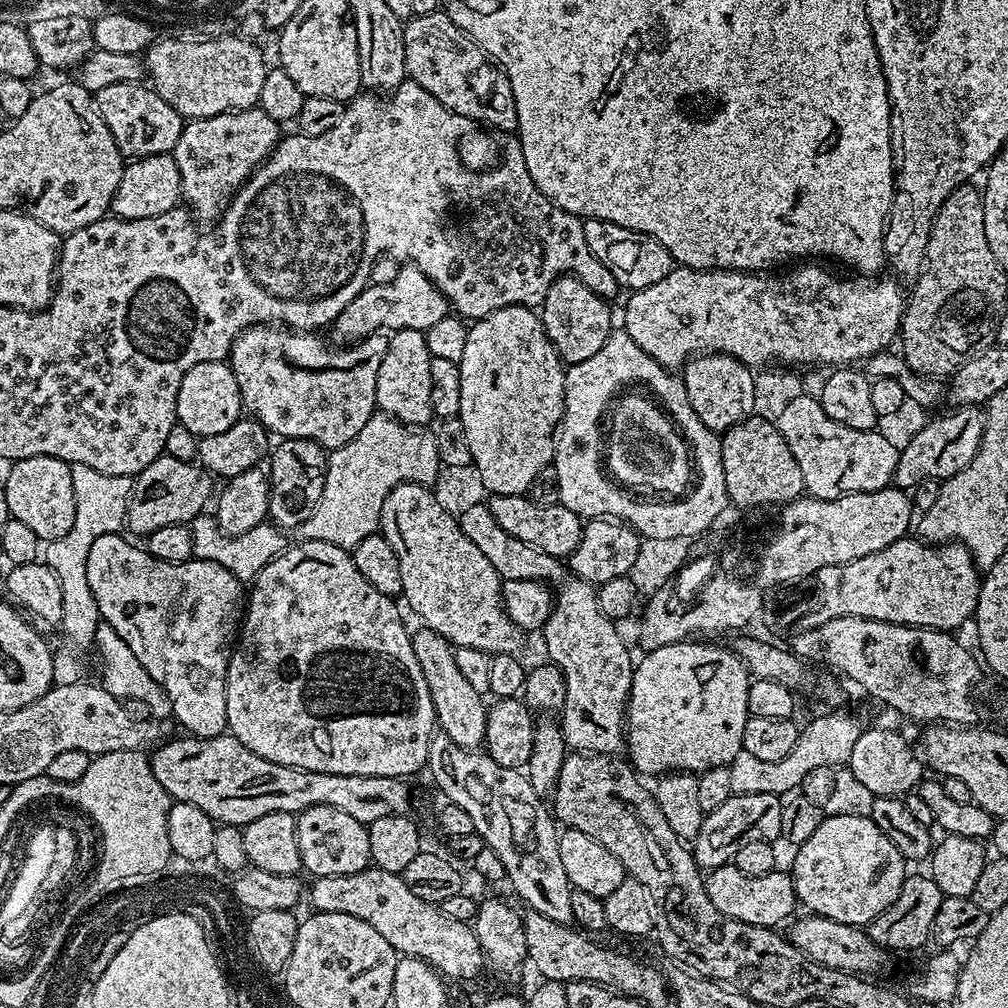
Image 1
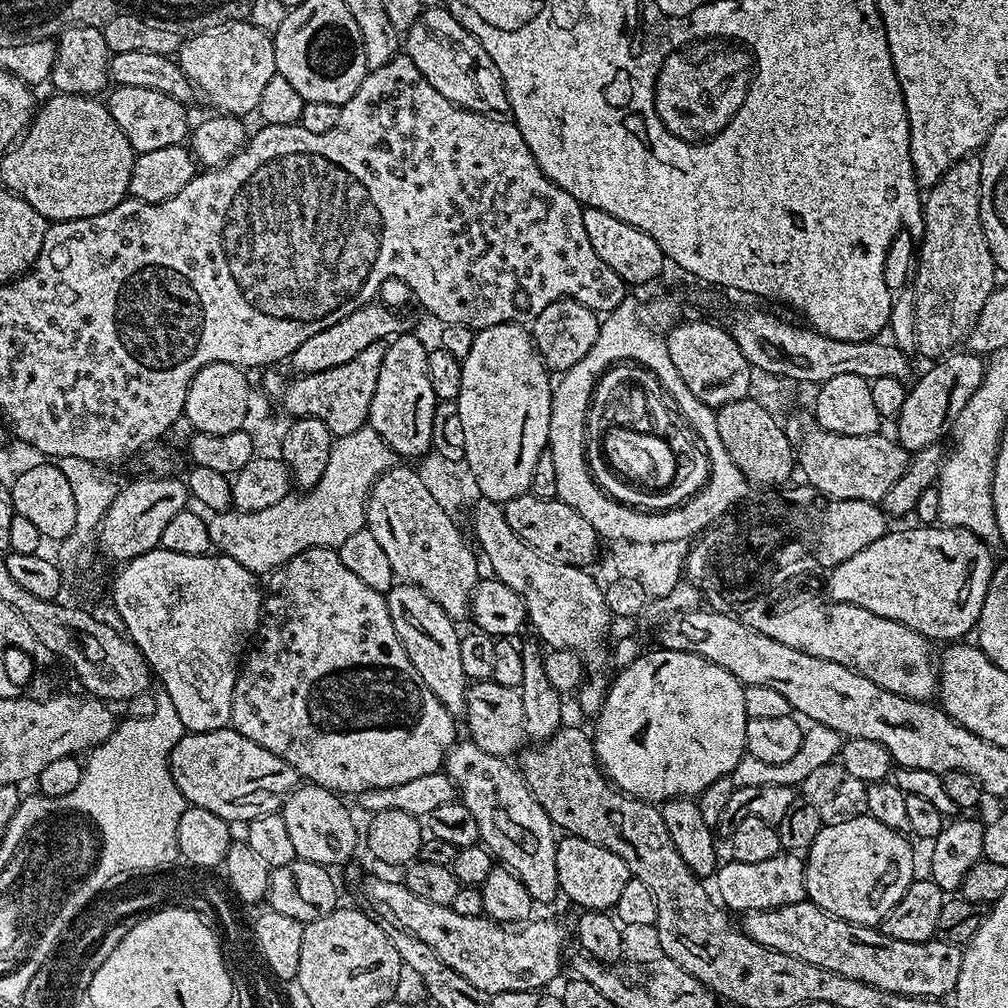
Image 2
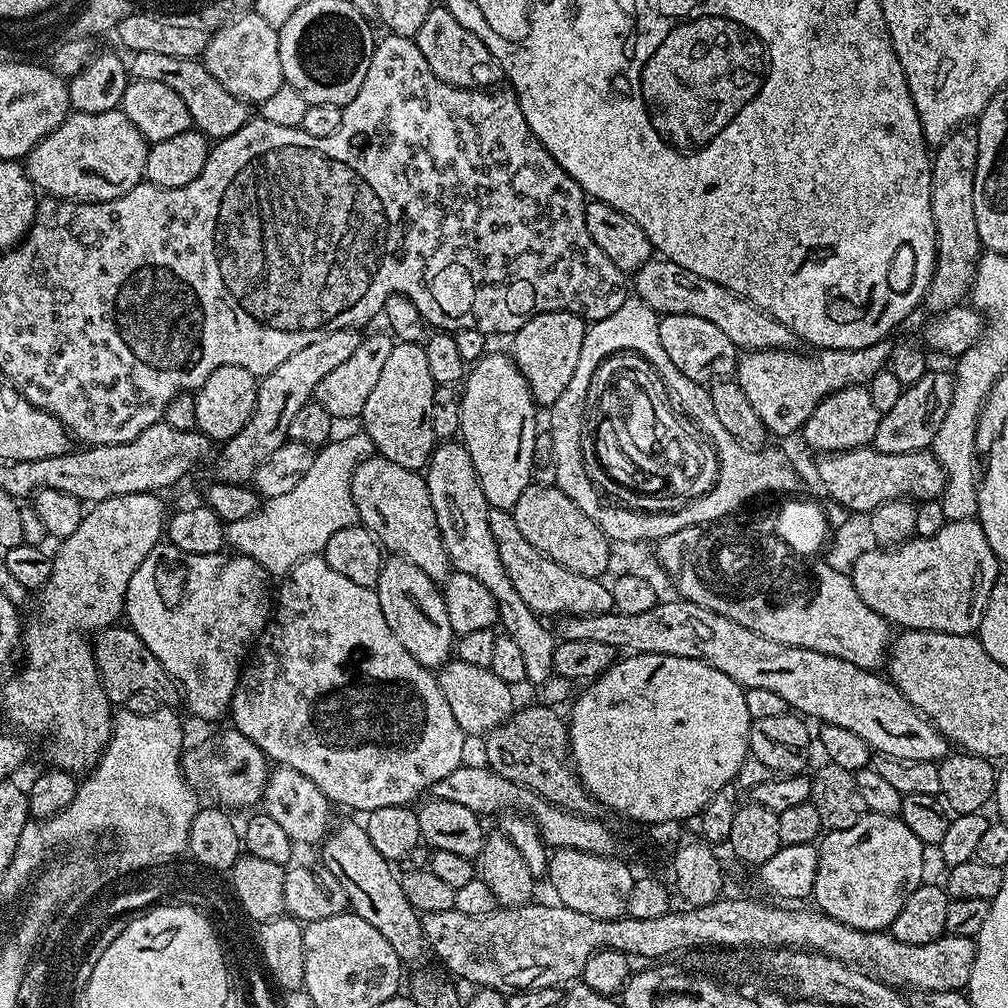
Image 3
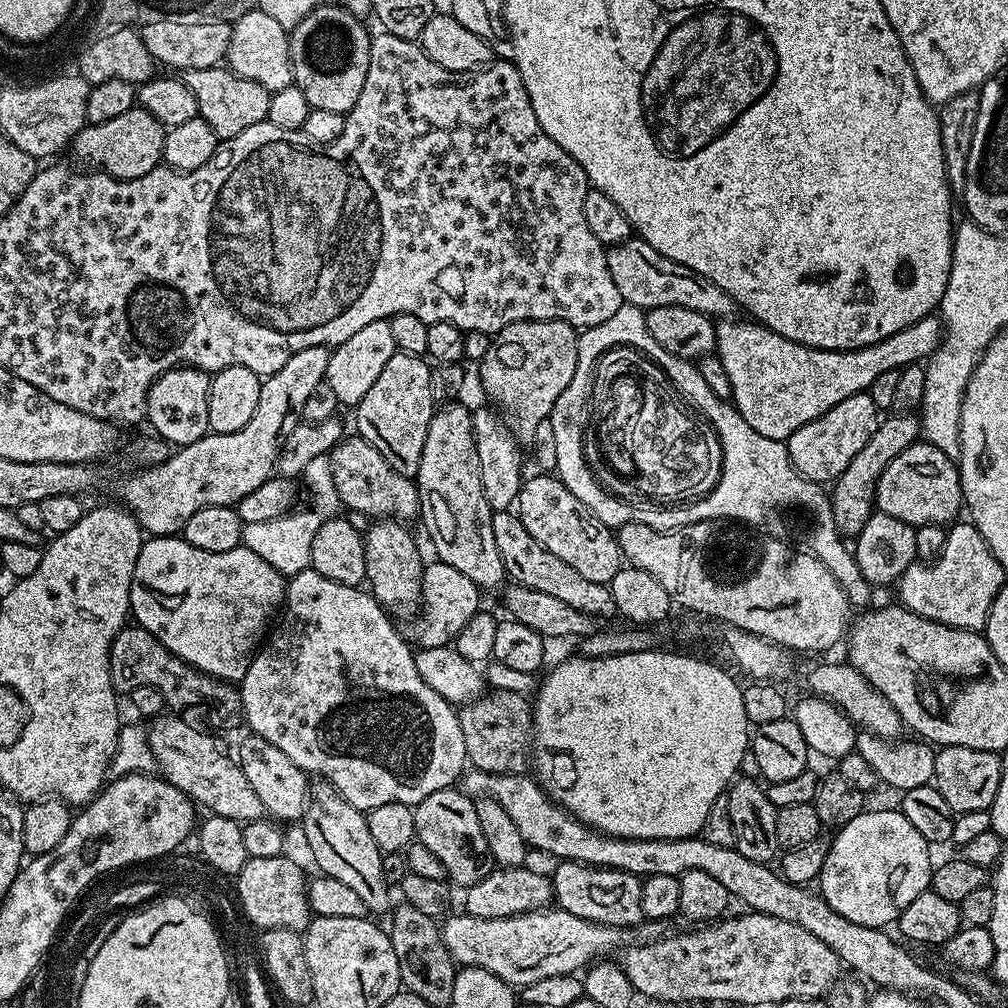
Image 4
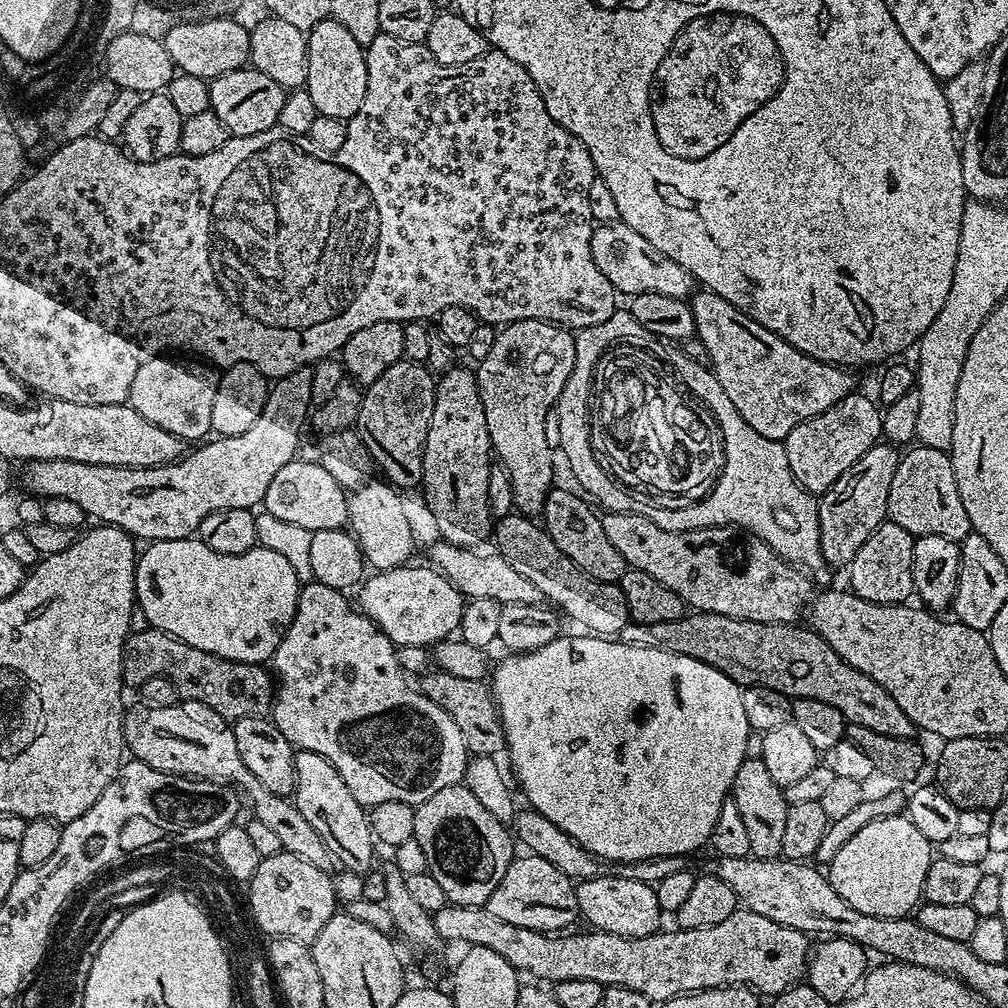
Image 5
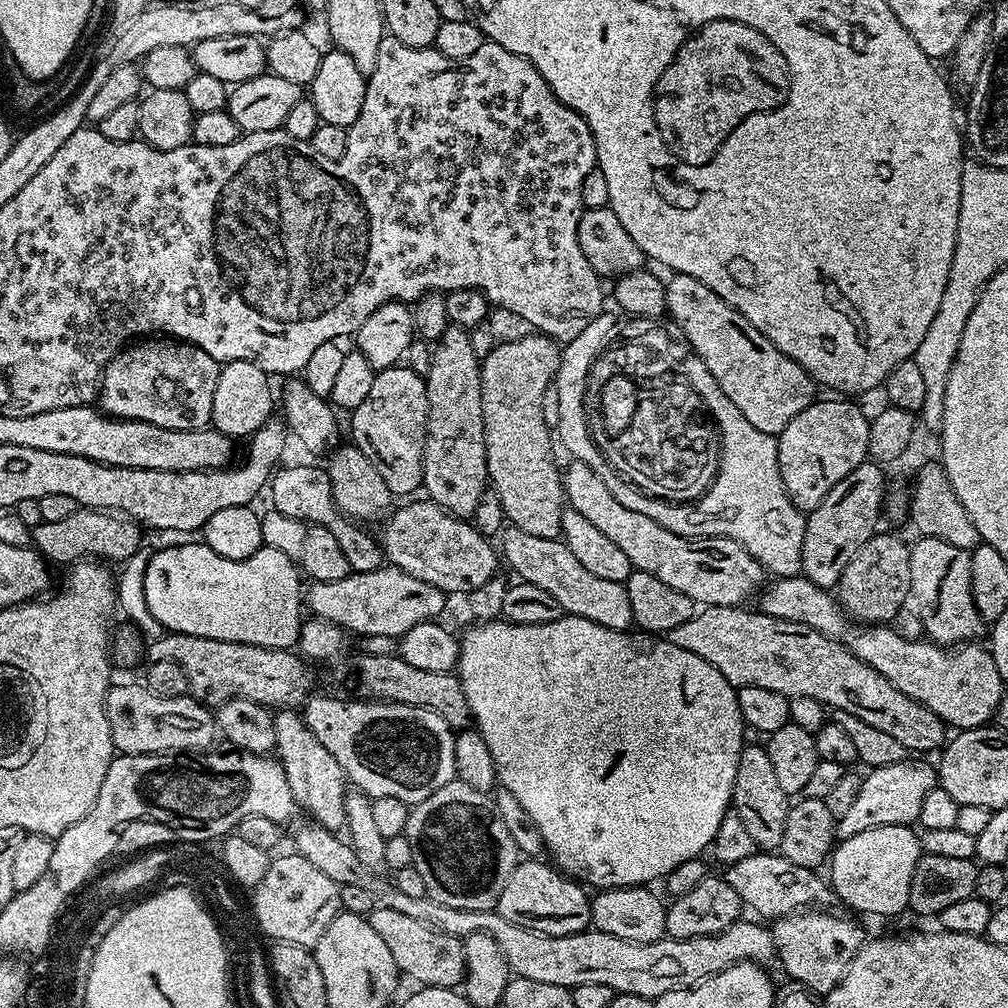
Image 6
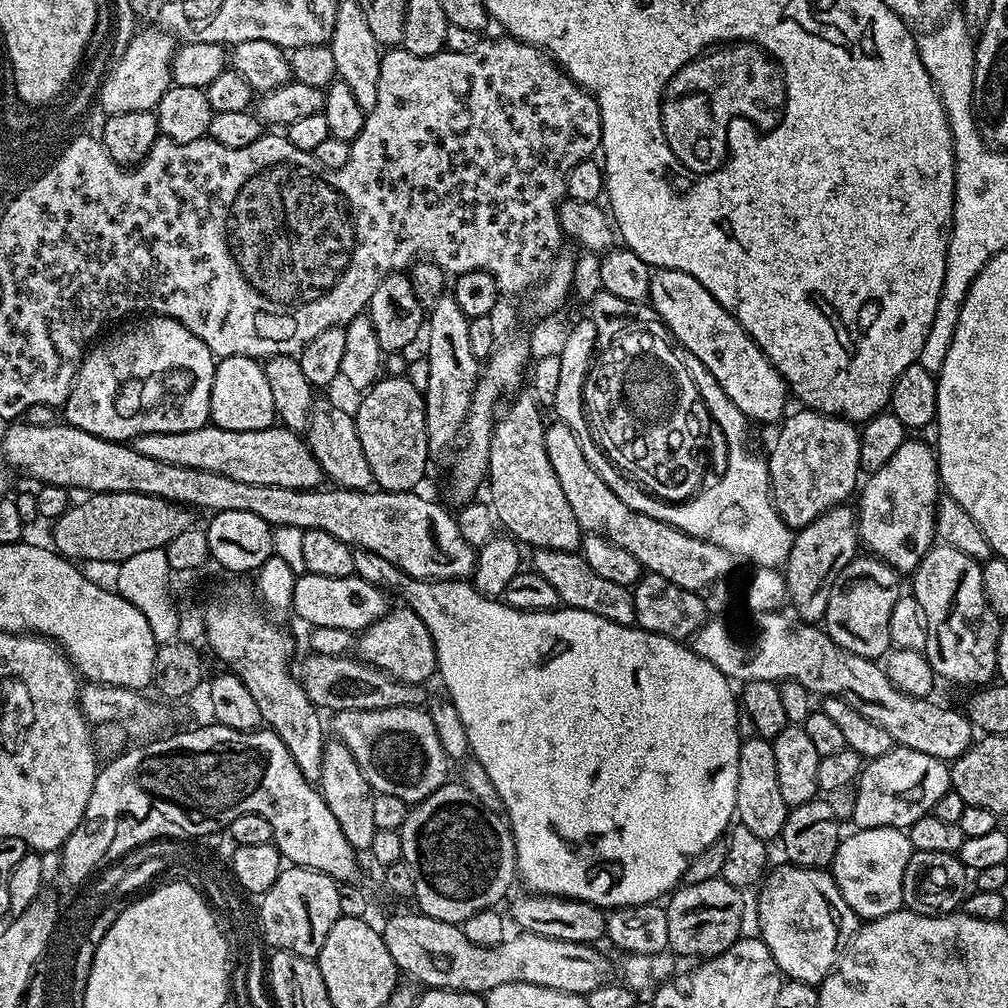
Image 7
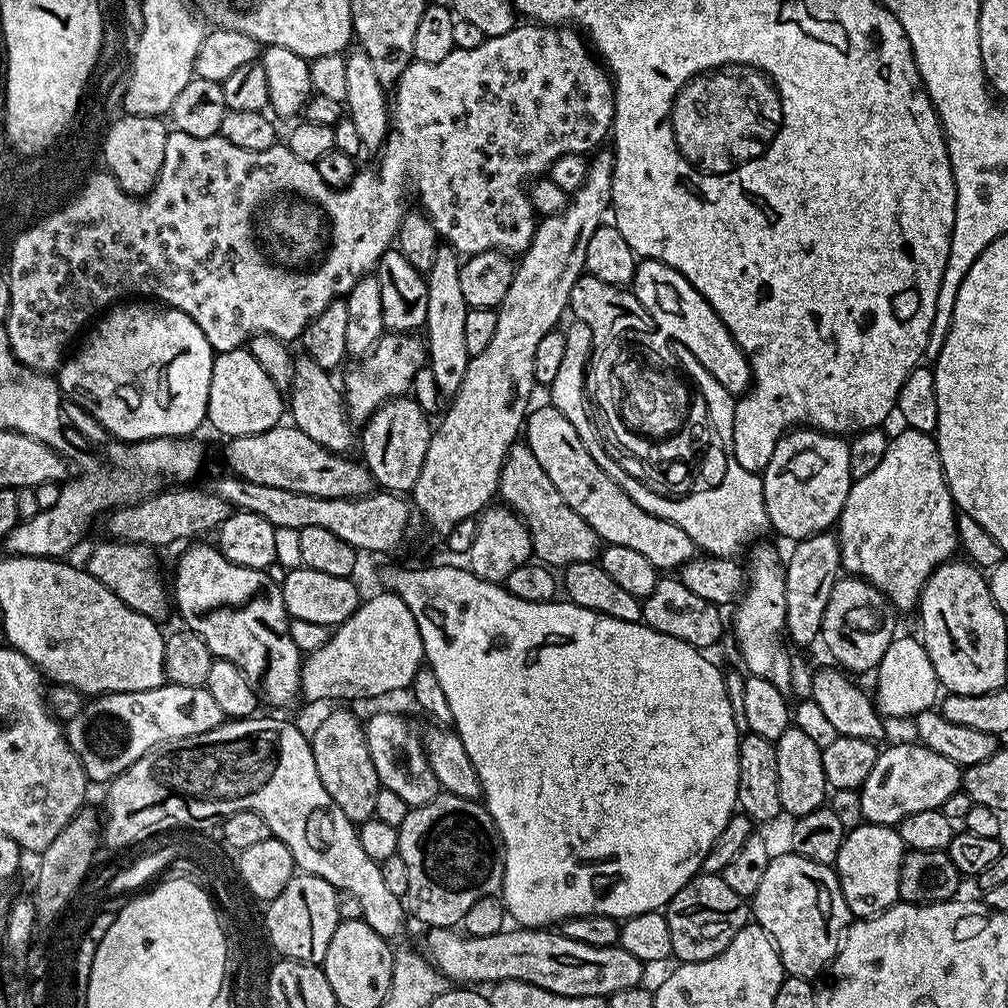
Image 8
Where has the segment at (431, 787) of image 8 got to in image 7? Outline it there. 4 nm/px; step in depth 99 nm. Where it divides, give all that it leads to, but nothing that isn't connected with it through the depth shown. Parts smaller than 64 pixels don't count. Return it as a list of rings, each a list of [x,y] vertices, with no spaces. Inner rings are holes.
[[[423,707],[346,710],[335,713],[331,719],[330,728],[331,731],[332,728],[336,731],[333,732],[335,739],[342,741],[350,750],[350,754],[354,754],[354,762],[362,766],[362,774],[366,774],[366,782],[370,782],[373,792],[394,794],[394,798],[402,798],[409,806],[415,806],[430,794],[434,794],[434,790],[441,788],[449,779],[448,755],[442,750],[442,742],[438,740],[438,730],[434,728],[434,722]]]

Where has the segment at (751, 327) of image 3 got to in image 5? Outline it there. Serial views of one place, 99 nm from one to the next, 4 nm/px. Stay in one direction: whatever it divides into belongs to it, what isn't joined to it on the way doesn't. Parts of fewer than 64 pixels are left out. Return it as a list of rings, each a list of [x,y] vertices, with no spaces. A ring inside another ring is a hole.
[[[622,222],[610,224],[596,224],[592,230],[590,238],[590,254],[594,258],[594,266],[606,274],[606,282],[614,286],[617,293],[626,294],[625,297],[631,298],[638,294],[666,294],[667,296],[678,296],[688,298],[693,295],[694,281],[678,262],[666,258],[638,230],[630,230]]]

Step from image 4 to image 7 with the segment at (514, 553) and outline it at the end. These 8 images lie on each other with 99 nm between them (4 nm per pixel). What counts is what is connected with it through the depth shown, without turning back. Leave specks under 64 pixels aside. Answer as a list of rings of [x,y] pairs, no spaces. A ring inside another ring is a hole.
[[[537,548],[531,555],[531,571],[546,578],[546,582],[550,582],[550,586],[554,586],[554,590],[558,590],[558,598],[563,607],[586,610],[590,614],[598,614],[610,622],[635,625],[636,615],[634,614],[632,589],[618,586],[618,582],[610,582],[607,578],[601,578],[596,571],[590,570],[590,566],[579,551],[563,552],[562,550]]]

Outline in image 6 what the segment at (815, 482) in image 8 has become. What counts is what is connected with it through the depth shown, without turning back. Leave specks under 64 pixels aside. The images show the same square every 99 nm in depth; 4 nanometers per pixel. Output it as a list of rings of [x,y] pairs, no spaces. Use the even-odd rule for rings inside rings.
[[[820,398],[806,406],[781,430],[776,442],[782,486],[786,486],[790,502],[805,514],[813,512],[850,470],[865,463],[868,455],[869,417],[864,417],[863,410],[851,399],[832,399],[836,400]]]

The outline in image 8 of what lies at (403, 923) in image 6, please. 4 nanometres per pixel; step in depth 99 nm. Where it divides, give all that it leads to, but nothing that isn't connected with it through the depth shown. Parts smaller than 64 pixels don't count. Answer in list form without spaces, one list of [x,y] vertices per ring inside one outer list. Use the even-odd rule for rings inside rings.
[[[512,926],[498,934],[470,936],[451,928],[429,928],[423,934],[424,959],[444,975],[445,981],[460,986],[495,986],[501,980],[517,980],[570,998],[606,998],[614,990],[627,990],[645,979],[646,965],[634,954],[626,954],[624,948],[586,946],[586,942],[574,942],[556,930]]]

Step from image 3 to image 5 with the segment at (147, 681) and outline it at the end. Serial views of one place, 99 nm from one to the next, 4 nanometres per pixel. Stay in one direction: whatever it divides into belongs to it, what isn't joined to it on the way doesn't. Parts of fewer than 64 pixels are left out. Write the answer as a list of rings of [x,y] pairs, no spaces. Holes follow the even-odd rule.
[[[144,626],[141,632],[133,631],[124,643],[122,674],[128,686],[139,686],[147,679],[164,676],[173,684],[181,701],[205,704],[227,722],[267,713],[274,695],[274,680],[267,667],[218,658],[151,626]]]

